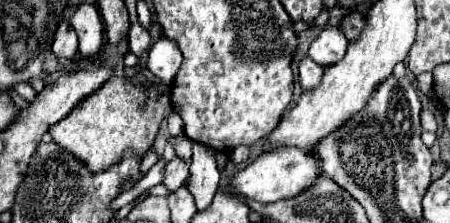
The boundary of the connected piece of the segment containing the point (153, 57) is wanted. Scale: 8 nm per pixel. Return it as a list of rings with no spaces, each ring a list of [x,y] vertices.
[[[162,36],[156,44],[150,46],[146,66],[154,76],[158,76],[158,78],[162,78],[164,82],[170,84],[174,80],[176,72],[178,72],[180,62],[182,62],[180,48],[172,40]]]

